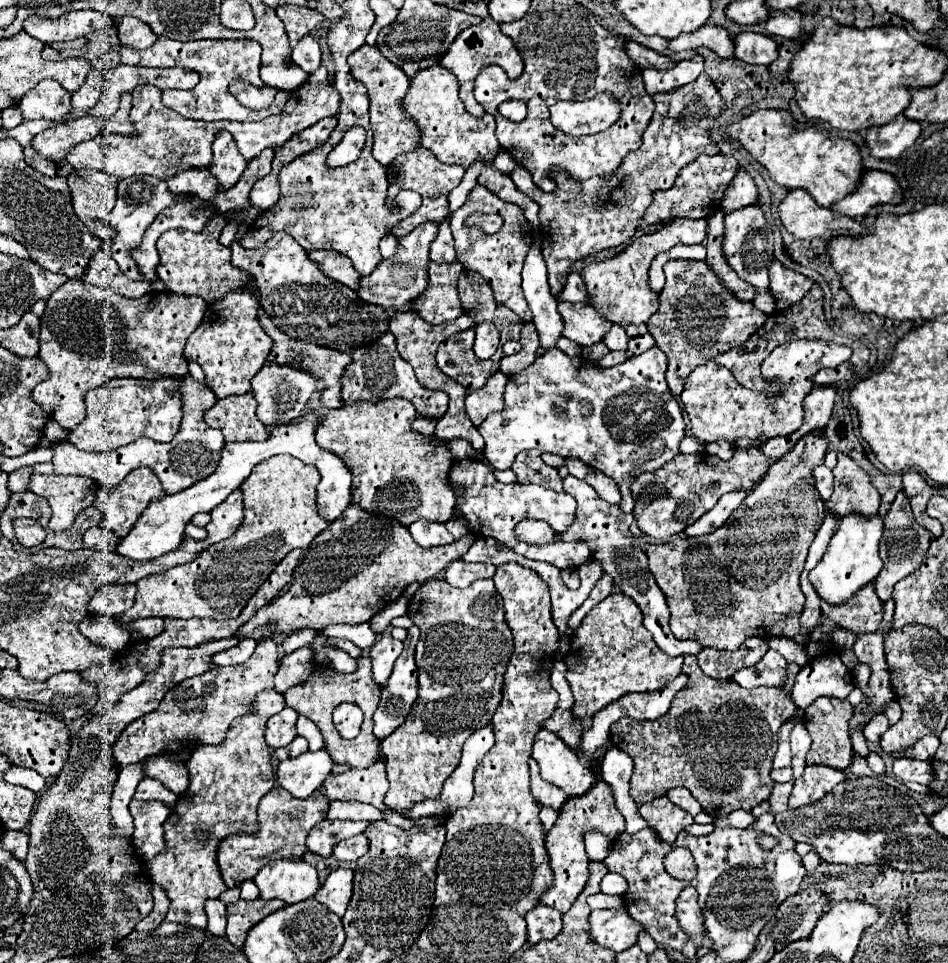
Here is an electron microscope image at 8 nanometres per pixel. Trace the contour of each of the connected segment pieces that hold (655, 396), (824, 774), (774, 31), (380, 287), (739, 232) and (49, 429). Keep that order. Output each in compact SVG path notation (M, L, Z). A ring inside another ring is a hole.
M534 237L524 261L522 289L534 313L532 321L540 333L540 343L548 351L524 371L508 377L504 389L504 411L488 415L478 425L478 431L486 441L484 455L496 469L510 469L514 457L524 449L576 457L588 467L614 479L622 493L620 509L632 513L632 481L646 471L656 471L660 465L676 457L678 445L686 435L680 405L668 391L664 379L668 367L666 355L658 347L652 347L620 365L600 367L596 363L580 365L580 357L568 357L558 351L556 341L560 339L564 323L556 309L558 301L548 287L546 263L542 259L538 237ZM554 407L562 407L566 415L558 417Z
M806 765L800 779L794 781L794 789L790 793L790 807L798 809L802 805L820 801L844 779L846 775L840 769L832 769L824 765Z
M796 9L770 11L768 21L766 21L766 31L770 35L778 35L784 39L798 39L800 37L800 25L802 25L802 15Z
M422 223L420 227L416 227L414 231L410 231L404 239L398 239L398 251L392 259L382 259L380 267L376 267L376 271L372 271L372 275L362 277L360 279L360 289L358 295L360 299L364 299L366 303L374 303L380 305L384 309L408 309L408 303L418 297L428 283L428 249L432 239L438 233L438 225L436 223Z
M748 205L744 209L738 209L738 211L732 211L726 215L724 219L724 243L722 243L722 251L724 251L724 257L728 261L728 265L746 281L750 283L754 289L756 289L756 297L752 299L754 307L764 311L764 313L774 313L774 297L768 289L768 267L774 259L772 251L774 251L774 235L772 235L772 229L768 227L766 219L764 219L764 213L758 205Z
M50 419L50 421L46 423L44 435L46 435L46 439L48 439L52 445L56 445L56 443L60 443L60 441L66 441L68 431L64 431L64 427L60 427L54 419Z

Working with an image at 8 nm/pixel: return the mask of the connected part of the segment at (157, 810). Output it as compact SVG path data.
M130 801L130 815L134 817L134 847L152 859L158 851L164 851L164 831L162 823L168 819L172 809L158 801Z

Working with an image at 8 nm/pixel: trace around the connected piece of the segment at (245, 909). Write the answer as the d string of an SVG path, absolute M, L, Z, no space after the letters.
M254 899L254 901L238 901L234 905L226 907L226 917L228 917L228 925L226 925L226 939L236 945L242 947L246 941L248 931L260 923L264 917L268 917L270 913L274 913L276 909L282 909L284 901L280 899L272 899L272 901L264 901L264 899Z

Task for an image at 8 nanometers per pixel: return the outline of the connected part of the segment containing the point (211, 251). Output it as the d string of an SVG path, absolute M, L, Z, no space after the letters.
M218 213L208 221L208 225L202 233L192 233L186 229L172 229L172 231L166 231L164 235L160 235L160 239L158 239L158 255L160 255L158 277L166 283L166 287L172 293L198 295L206 303L216 303L228 291L238 291L242 287L248 287L248 289L252 289L256 299L260 297L258 289L254 289L252 283L248 283L250 275L236 269L230 263L232 251L228 247L220 245L218 237L220 237L220 231L224 229L224 225L226 225L226 219Z

